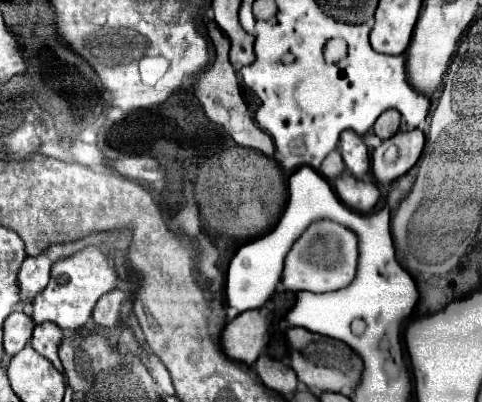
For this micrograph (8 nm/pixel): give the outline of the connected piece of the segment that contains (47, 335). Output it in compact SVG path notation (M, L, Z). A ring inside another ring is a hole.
M53 323L37 325L33 331L33 337L31 337L33 349L37 349L37 353L41 353L45 359L49 359L59 369L59 373L63 373L63 365L57 355L57 347L59 347L61 339L63 339L63 331Z

